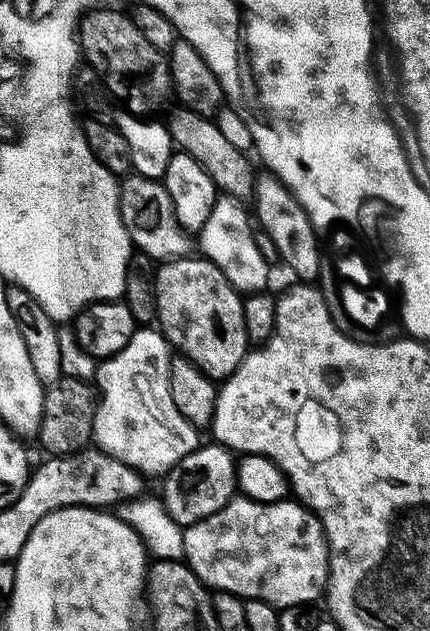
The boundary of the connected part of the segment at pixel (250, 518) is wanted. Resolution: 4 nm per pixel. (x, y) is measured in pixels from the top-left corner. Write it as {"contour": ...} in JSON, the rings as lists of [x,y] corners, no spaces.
{"contour":[[[294,498],[272,504],[238,499],[228,499],[217,514],[182,529],[181,556],[199,583],[243,600],[263,600],[279,610],[320,599],[327,590],[329,553],[319,517]]]}

